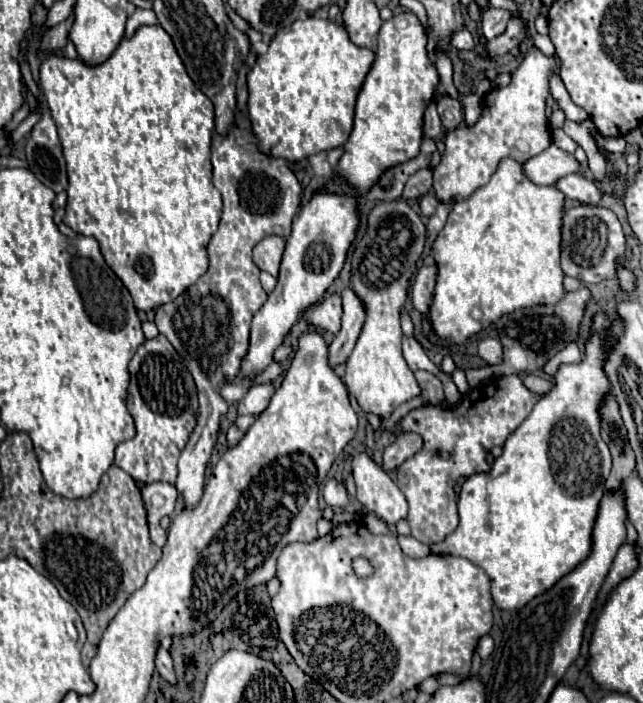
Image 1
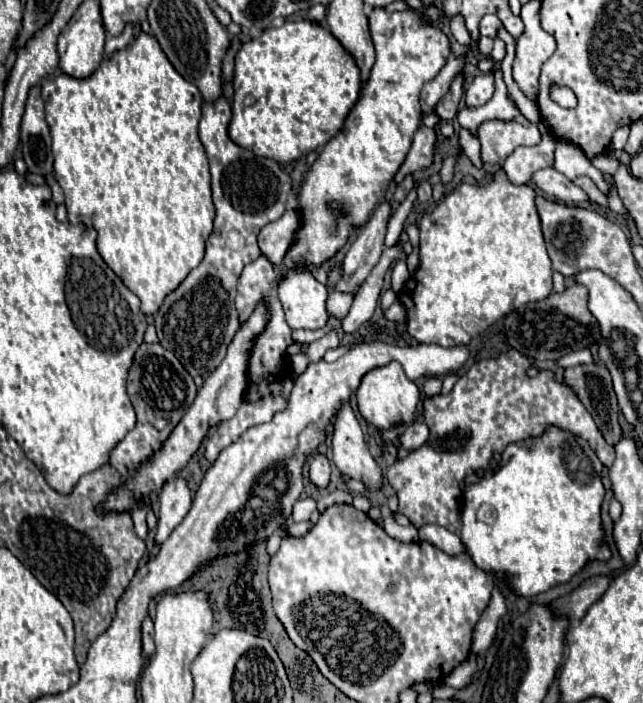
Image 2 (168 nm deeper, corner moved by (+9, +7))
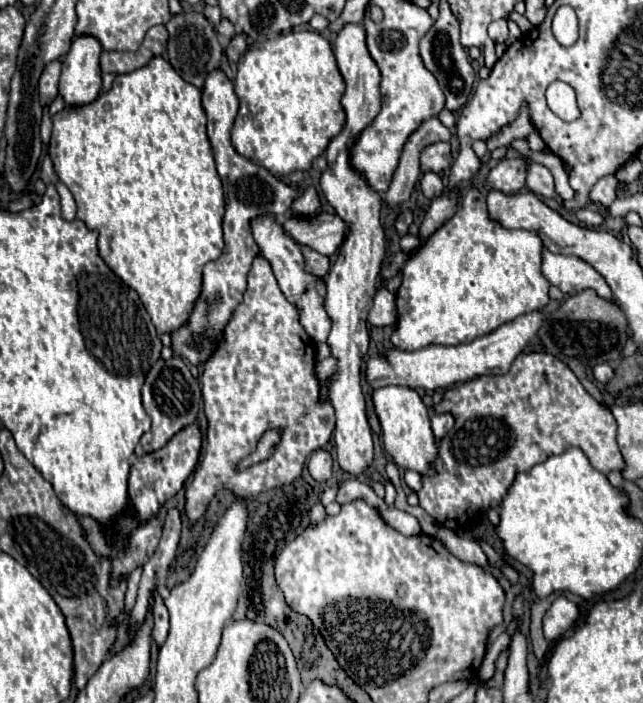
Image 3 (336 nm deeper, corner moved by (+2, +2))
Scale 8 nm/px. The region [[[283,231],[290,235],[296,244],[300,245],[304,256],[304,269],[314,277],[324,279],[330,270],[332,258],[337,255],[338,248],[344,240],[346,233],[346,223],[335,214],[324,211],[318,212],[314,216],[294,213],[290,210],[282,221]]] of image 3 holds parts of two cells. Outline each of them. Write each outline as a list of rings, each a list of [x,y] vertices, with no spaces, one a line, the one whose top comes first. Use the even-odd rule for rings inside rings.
[[[290,210],[282,221],[283,231],[290,235],[296,244],[333,258],[344,240],[346,223],[335,214],[324,211],[314,216],[294,213]]]
[[[300,246],[304,256],[304,269],[314,277],[324,279],[330,270],[332,258],[318,254],[307,246]]]

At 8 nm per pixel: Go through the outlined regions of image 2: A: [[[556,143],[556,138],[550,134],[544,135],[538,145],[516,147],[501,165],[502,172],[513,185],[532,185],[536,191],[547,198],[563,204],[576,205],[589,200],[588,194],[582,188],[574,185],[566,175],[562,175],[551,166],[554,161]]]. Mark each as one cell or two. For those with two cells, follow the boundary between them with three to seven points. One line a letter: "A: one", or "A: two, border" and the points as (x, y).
A: two, border (550, 166), (537, 169), (531, 175), (531, 184)

